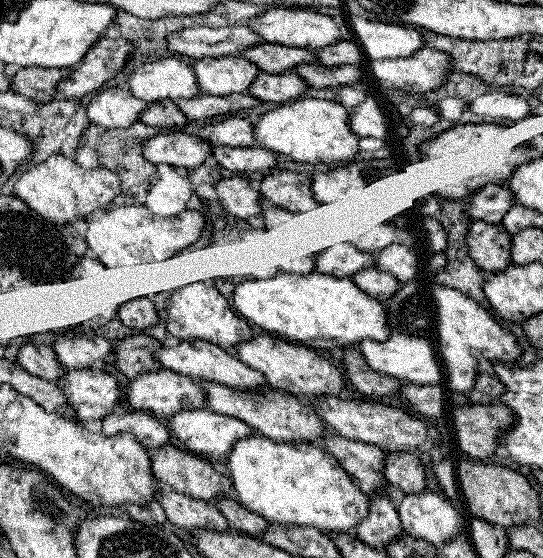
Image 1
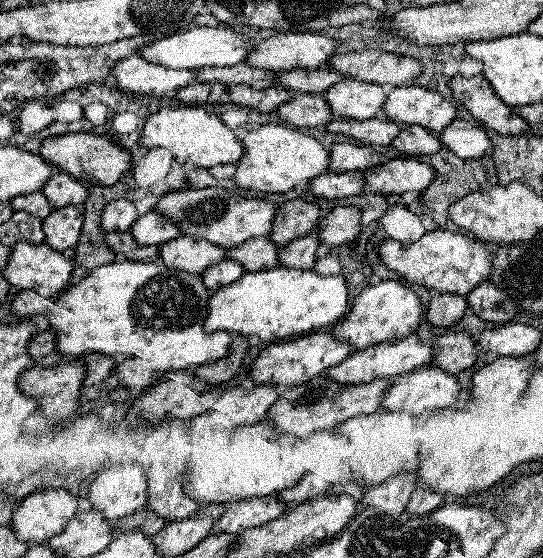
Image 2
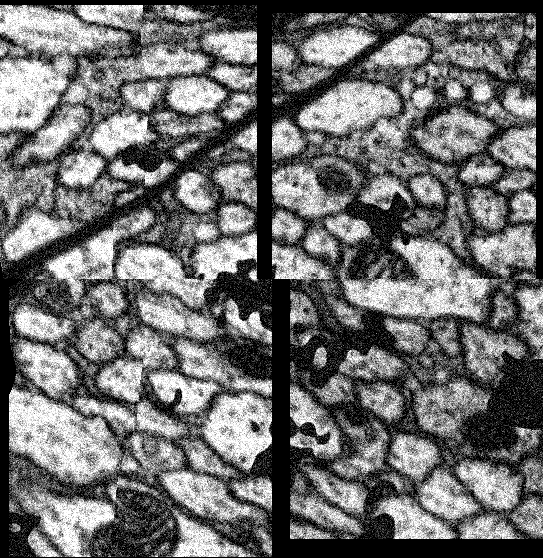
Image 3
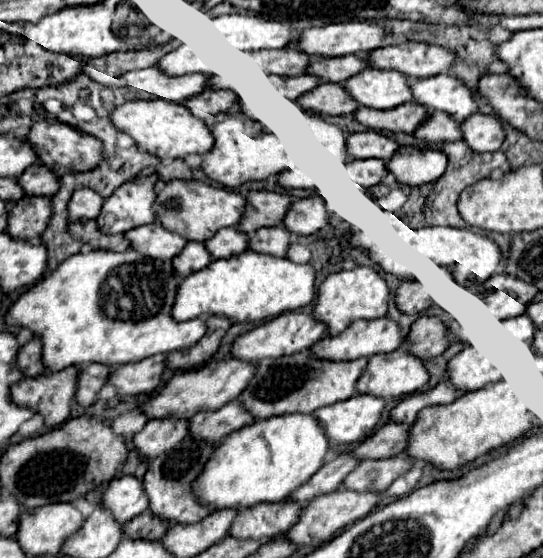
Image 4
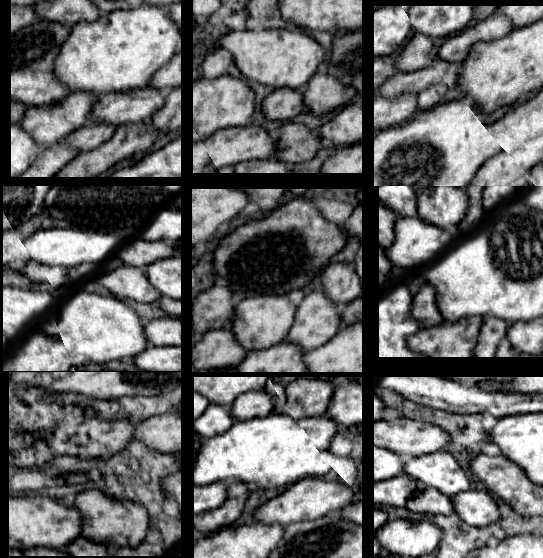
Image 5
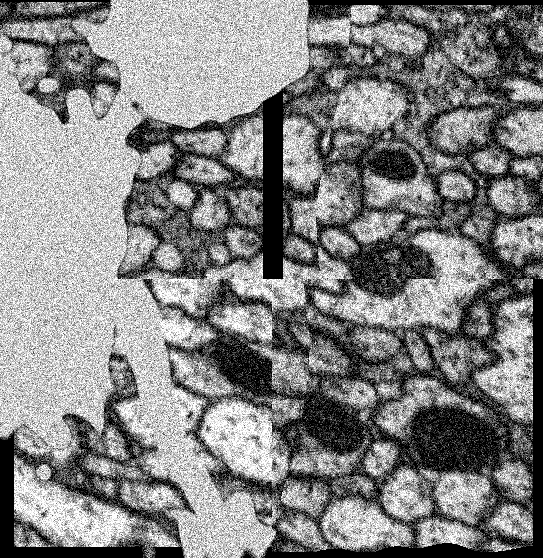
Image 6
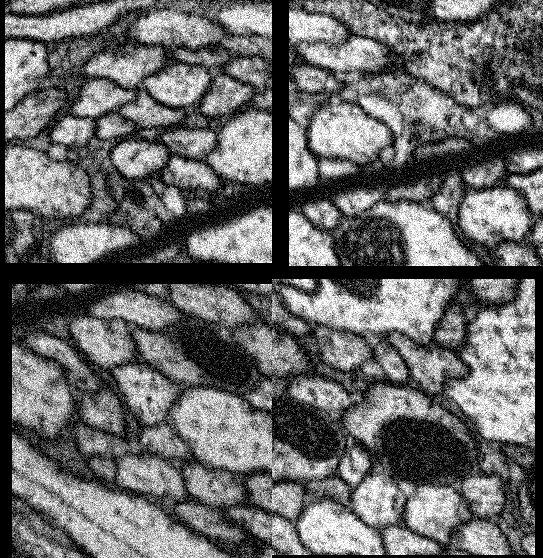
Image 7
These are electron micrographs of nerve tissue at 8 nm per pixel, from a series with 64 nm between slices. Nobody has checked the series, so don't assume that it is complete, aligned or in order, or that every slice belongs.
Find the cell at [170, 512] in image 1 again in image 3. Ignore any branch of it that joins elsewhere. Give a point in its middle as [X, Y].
[155, 454]

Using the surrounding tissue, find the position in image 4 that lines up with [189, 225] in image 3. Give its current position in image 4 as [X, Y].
[308, 249]

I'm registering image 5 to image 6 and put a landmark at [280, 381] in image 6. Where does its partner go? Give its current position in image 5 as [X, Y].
[265, 550]

